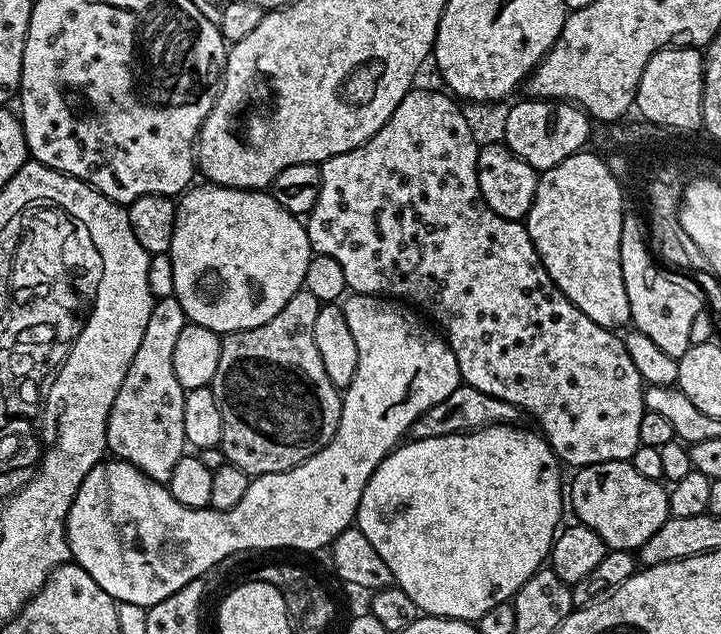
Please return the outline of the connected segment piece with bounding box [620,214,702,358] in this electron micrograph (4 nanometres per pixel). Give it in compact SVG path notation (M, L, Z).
M632 214L625 215L620 243L620 261L622 262L622 282L626 282L626 298L630 298L631 323L635 331L646 334L666 354L680 357L692 347L690 342L690 325L702 311L700 292L692 284L671 276L659 263L652 261L654 252L650 246L650 236L646 224Z

